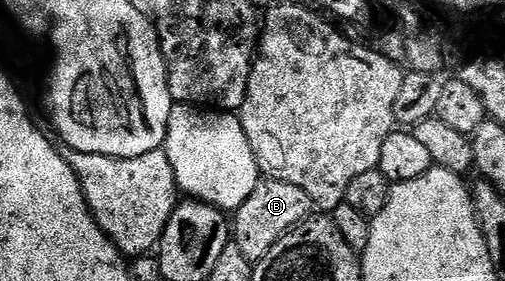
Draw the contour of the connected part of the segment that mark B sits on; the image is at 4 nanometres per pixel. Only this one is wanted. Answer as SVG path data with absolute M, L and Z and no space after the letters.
M271 179L261 180L254 187L250 199L242 203L242 207L234 213L234 243L242 255L250 262L261 261L286 234L296 228L313 212L314 206L310 195L302 191L302 187L294 187L294 183L282 183Z

